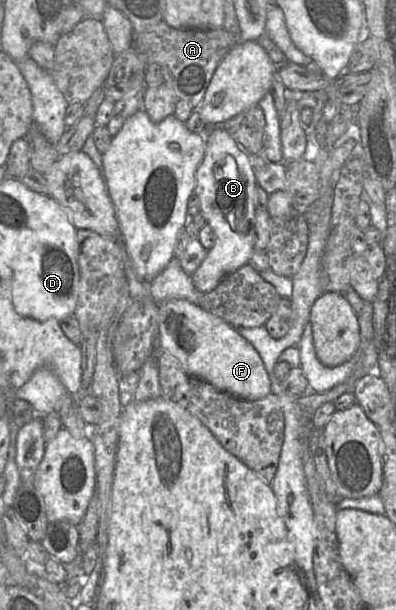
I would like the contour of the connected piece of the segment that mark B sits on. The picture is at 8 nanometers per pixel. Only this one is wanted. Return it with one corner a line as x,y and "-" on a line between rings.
223,126
214,128
206,143
204,158
196,170
194,195
198,196
200,213
213,229
216,239
214,247
191,275
201,294
212,291
227,275
249,264
255,250
255,212
259,205
253,160
239,148

